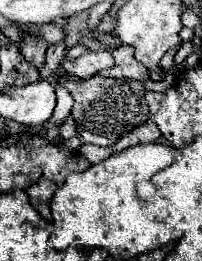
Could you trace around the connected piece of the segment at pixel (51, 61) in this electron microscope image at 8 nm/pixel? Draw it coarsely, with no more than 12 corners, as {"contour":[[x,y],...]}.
{"contour":[[66,40],[46,50],[46,62],[38,68],[46,80],[60,66],[66,50]]}

